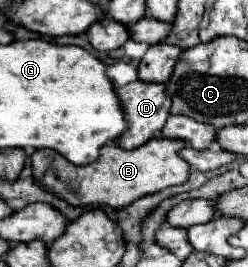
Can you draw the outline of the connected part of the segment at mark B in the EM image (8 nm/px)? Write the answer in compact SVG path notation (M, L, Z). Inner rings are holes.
M165 137L151 139L133 151L125 151L111 143L101 149L99 161L93 161L85 167L69 163L65 157L59 157L59 153L51 149L37 149L29 159L35 183L45 191L49 193L53 191L53 195L63 197L69 205L73 207L109 205L113 209L121 209L143 195L157 193L165 187L181 185L183 181L187 181L189 165L179 157L179 149L183 147L185 143L181 139L165 139Z

